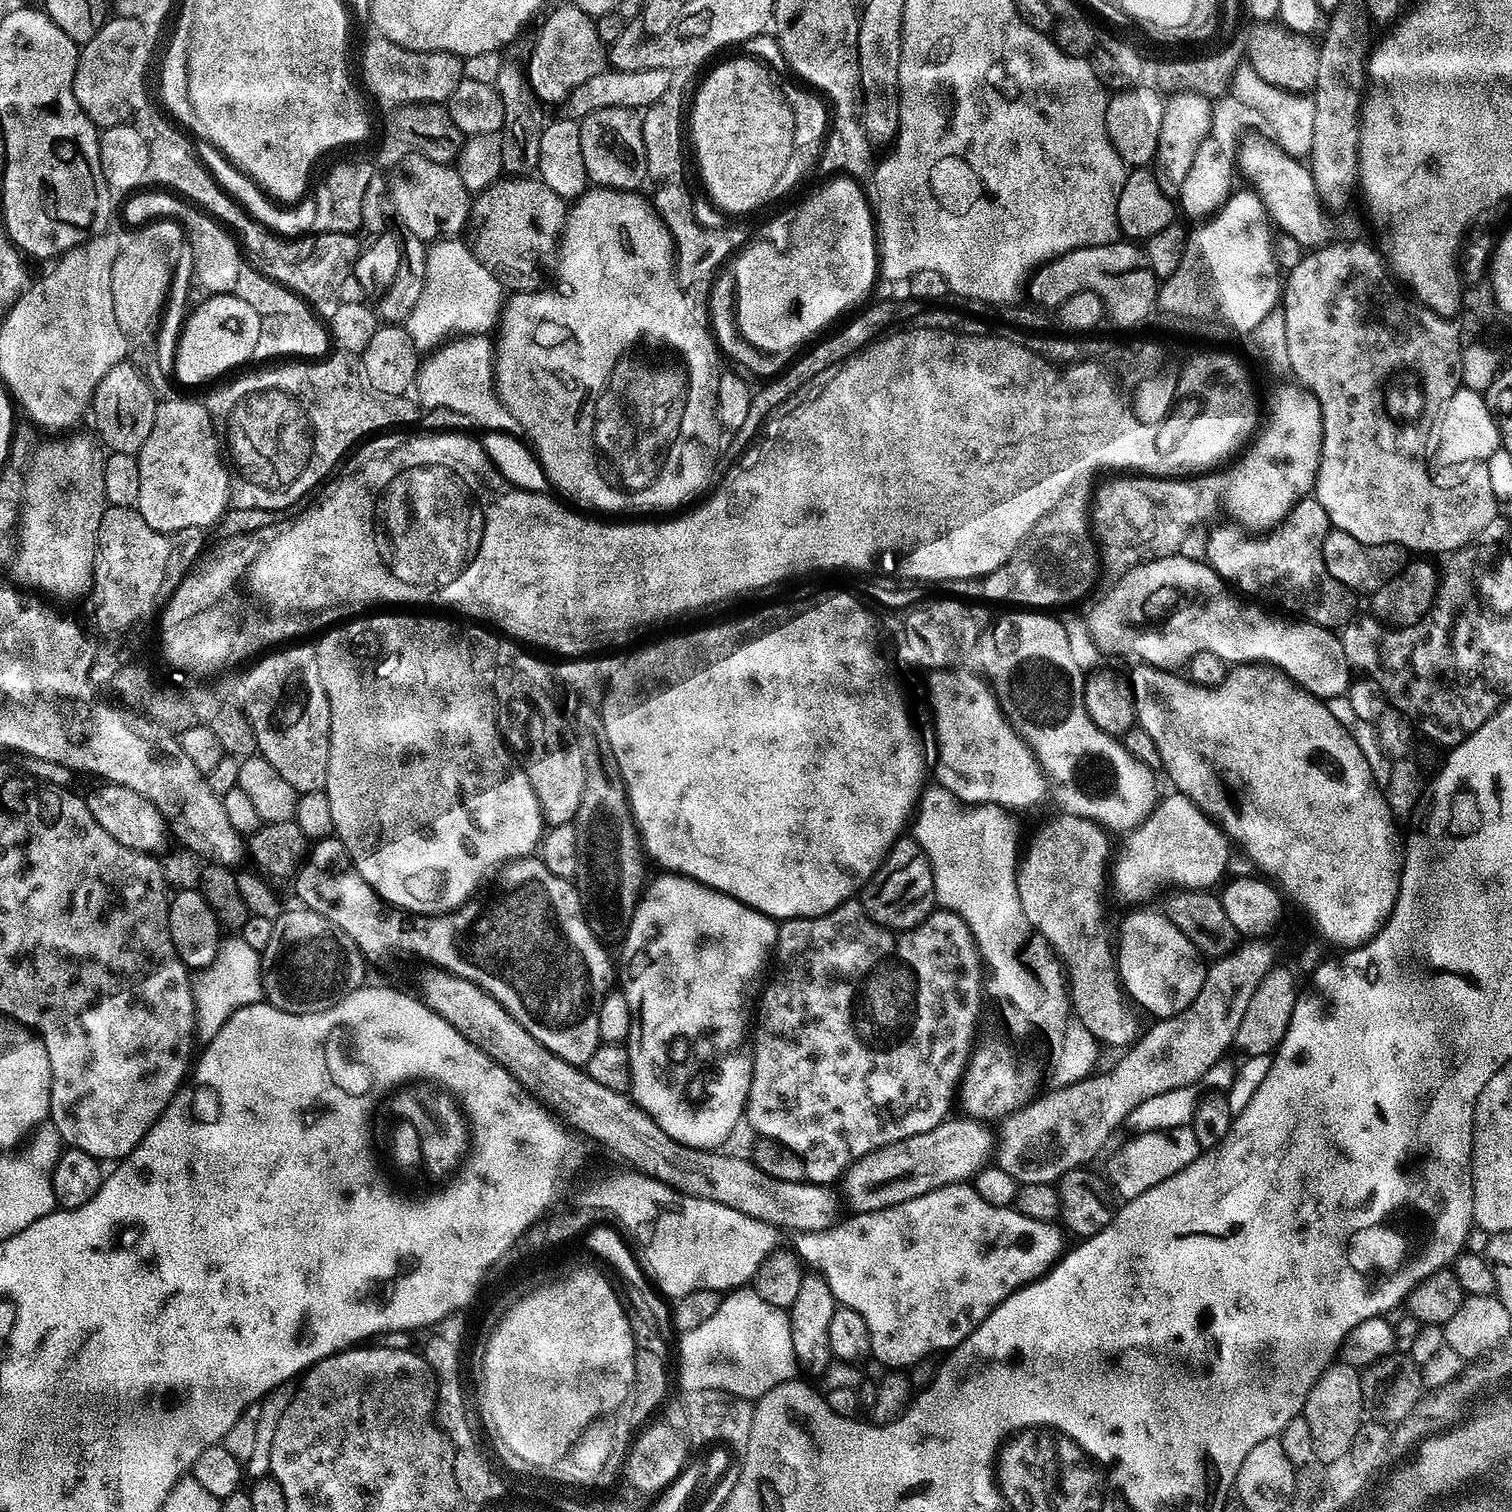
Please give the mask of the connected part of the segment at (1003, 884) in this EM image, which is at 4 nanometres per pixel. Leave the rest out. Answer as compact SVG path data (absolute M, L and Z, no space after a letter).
M943 790L937 792L921 791L918 807L914 812L914 820L920 823L920 839L924 840L924 845L920 847L920 851L928 848L928 853L924 856L928 860L928 865L932 867L932 891L934 900L941 909L958 914L966 922L966 926L970 930L970 934L976 940L976 948L988 948L988 940L1004 940L1004 936L1008 936L1008 928L1004 928L1004 924L1012 924L1012 928L1016 928L1016 924L1020 924L1020 940L1026 944L1031 941L1034 931L1030 922L1026 920L1026 915L1022 912L1022 905L1018 898L1018 886L1016 885L1016 871L1018 865L1018 852L1016 854L1016 824L1011 820L1009 813L998 807L997 804L981 804L979 806L961 806L949 793Z

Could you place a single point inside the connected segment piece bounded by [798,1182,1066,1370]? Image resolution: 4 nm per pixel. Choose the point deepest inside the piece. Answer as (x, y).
(924, 1274)

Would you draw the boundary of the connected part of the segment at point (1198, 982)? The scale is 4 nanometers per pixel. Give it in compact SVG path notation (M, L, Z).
M1140 908L1130 913L1121 922L1116 940L1114 936L1116 972L1127 999L1137 1009L1145 1008L1152 1018L1177 1016L1186 1010L1206 988L1206 964L1200 961L1200 952L1192 944L1193 937L1178 930L1163 911Z

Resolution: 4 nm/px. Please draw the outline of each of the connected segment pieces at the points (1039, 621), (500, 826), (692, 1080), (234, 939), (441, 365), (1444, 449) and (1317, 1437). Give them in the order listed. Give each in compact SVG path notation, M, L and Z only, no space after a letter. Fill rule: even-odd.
M1008 610L1005 616L1000 616L988 629L981 631L978 636L978 643L974 649L975 655L980 655L979 671L982 673L985 680L988 681L991 690L996 695L998 706L1002 710L1002 714L1010 722L1010 726L1017 734L1021 736L1032 748L1032 753L1035 754L1037 762L1043 768L1045 776L1054 788L1054 800L1061 804L1063 811L1070 815L1078 815L1082 819L1090 819L1101 828L1109 833L1127 834L1136 828L1144 821L1147 816L1152 813L1152 809L1156 807L1158 793L1156 793L1156 780L1153 769L1147 768L1142 762L1138 762L1126 749L1123 743L1117 737L1111 736L1108 732L1103 732L1098 726L1094 726L1094 722L1086 714L1086 706L1084 705L1084 682L1086 679L1085 673L1080 673L1080 664L1076 661L1076 656L1072 653L1072 640L1068 637L1068 632L1055 620L1055 615L1049 614L1044 610Z
M368 614L368 615L365 615L365 616L364 616L364 617L363 617L363 618L352 618L352 619L349 619L349 620L348 620L348 621L347 621L347 622L344 622L344 623L341 623L341 624L340 624L340 625L339 625L339 626L332 626L332 627L329 627L329 628L328 628L328 629L327 629L327 631L325 631L325 632L324 632L324 633L326 633L326 634L325 634L325 636L324 636L324 637L322 637L322 638L321 638L321 640L320 640L320 641L318 641L318 642L317 642L317 641L315 641L315 644L314 644L314 647L315 647L315 649L316 649L316 653L317 653L317 654L318 654L318 674L319 674L319 675L320 675L320 676L321 676L321 677L322 677L322 690L326 690L326 698L327 698L327 699L328 699L328 701L329 701L329 702L330 702L330 762L329 762L329 763L328 763L328 773L327 773L327 774L326 774L326 782L325 782L325 783L324 783L324 790L323 790L323 791L324 791L324 793L326 793L326 795L328 795L328 797L329 797L329 798L330 798L330 818L334 818L334 826L333 826L333 827L332 827L332 830L333 830L333 833L334 833L334 836L335 836L335 839L338 839L338 840L340 840L340 841L341 841L341 842L342 842L342 846L346 846L346 850L347 850L347 851L348 851L348 857L349 857L349 858L351 858L351 859L352 859L352 867L353 867L353 868L355 868L355 869L356 869L356 873L357 873L357 874L358 874L358 875L360 875L360 876L361 876L361 878L362 878L362 879L364 879L364 881L366 881L366 883L367 883L367 884L368 884L368 885L369 885L369 886L371 886L371 887L372 887L372 889L373 889L373 891L375 891L375 892L376 892L376 893L377 893L377 895L379 895L379 896L380 896L380 899L381 899L381 900L383 900L383 901L384 901L384 903L385 903L385 905L388 905L388 906L391 906L391 907L392 907L392 908L393 908L393 909L396 909L396 910L403 910L403 911L405 911L405 912L407 912L407 913L409 913L409 914L447 914L447 913L449 913L449 912L451 912L451 911L453 911L453 910L455 910L455 909L457 909L457 908L461 908L461 907L463 907L463 905L464 905L464 904L466 904L466 903L469 903L469 901L471 901L471 900L472 900L472 899L473 899L473 897L475 897L475 896L472 896L472 895L474 895L474 894L475 894L475 892L476 892L476 887L478 887L478 886L479 886L479 884L480 884L480 883L482 883L482 882L483 882L483 880L484 880L484 879L486 879L486 878L487 878L487 876L488 876L488 875L490 875L490 874L491 874L491 872L492 872L492 871L494 871L494 870L495 870L495 868L497 868L497 870L500 870L500 869L503 869L503 868L504 868L504 867L505 867L505 866L507 866L507 865L509 865L509 864L511 864L511 863L512 863L512 862L513 862L513 861L515 861L515 860L523 860L523 859L525 859L525 858L528 858L528 857L531 857L531 856L532 856L532 855L533 855L533 853L535 853L535 852L536 852L536 851L537 851L537 848L538 848L538 845L539 845L539 843L540 843L540 841L541 841L541 839L542 839L542 837L543 837L543 835L544 835L544 833L545 833L545 831L546 831L546 821L545 821L545 819L544 819L544 816L543 816L543 815L542 815L542 814L541 814L541 812L540 812L540 803L539 803L539 802L538 802L538 798L537 798L537 797L536 797L536 795L535 795L535 794L534 794L534 790L533 790L533 789L532 789L532 787L531 787L531 786L530 786L530 778L526 778L526 774L525 774L525 773L524 773L524 771L522 771L522 770L521 770L521 768L520 768L520 765L519 765L519 763L518 763L518 761L517 761L517 759L516 759L516 757L515 757L515 755L513 755L513 753L512 753L512 752L511 752L511 751L510 751L510 749L509 749L509 747L508 747L508 745L507 745L507 744L505 744L505 743L504 743L504 738L503 738L503 736L501 736L501 734L500 734L500 727L499 727L499 726L498 726L498 722L497 722L497 721L496 721L496 698L495 698L495 696L493 696L493 695L492 695L492 689L491 689L491 687L489 687L489 685L488 685L488 684L487 684L487 683L485 683L485 681L484 681L484 684L483 684L483 682L482 682L482 681L480 681L480 676L479 676L479 674L480 674L480 675L481 675L481 673L480 673L480 672L479 672L479 671L478 671L478 668L477 668L477 665L476 665L476 664L475 664L475 663L474 663L474 661L473 661L473 659L472 659L472 653L471 653L471 651L469 651L469 649L468 649L468 648L467 648L467 647L465 647L465 645L464 645L464 644L463 644L463 643L461 643L461 641L460 641L460 644L461 644L461 645L460 645L460 644L459 644L459 642L458 642L458 641L456 641L456 636L455 636L455 634L454 634L454 633L452 633L452 628L451 628L451 626L450 626L450 625L448 625L448 624L447 624L447 622L446 622L446 621L444 621L444 620L435 620L435 618L434 618L434 617L432 617L432 616L372 616L372 615L376 615L376 614Z
M664 878L643 889L637 899L632 921L628 924L628 933L624 936L624 949L620 952L620 984L619 991L626 997L626 1006L630 1006L630 1030L626 1047L630 1058L630 1078L632 1079L631 1095L634 1103L653 1120L656 1125L672 1140L689 1146L716 1146L724 1136L732 1130L732 1120L741 1119L742 1106L748 1103L748 1081L750 1079L750 1052L745 1045L750 1040L750 1016L744 1011L748 1008L748 1000L744 991L748 984L756 980L756 975L764 968L764 959L774 950L774 924L761 912L749 910L744 904L737 903L729 896L721 896L712 888L705 888L696 881L683 878Z
M238 934L221 939L220 953L209 968L195 973L192 980L192 997L196 1011L196 1036L207 1042L226 1026L226 1022L242 1006L259 1004L262 1000L260 986L260 957L261 953L251 949Z
M460 338L435 351L428 358L430 360L425 359L416 374L415 399L424 410L438 408L473 417L480 430L519 433L518 422L514 422L510 410L506 410L500 395L496 393L494 348L486 341L484 338Z
M1458 386L1448 402L1438 410L1436 421L1432 427L1432 436L1428 442L1428 452L1434 464L1447 464L1448 462L1474 462L1485 463L1502 446L1500 428L1486 406L1483 395L1474 389Z
M1333 1362L1308 1391L1302 1415L1306 1422L1310 1422L1310 1434L1314 1437L1317 1461L1327 1462L1348 1455L1348 1450L1354 1442L1354 1434L1362 1423L1360 1417L1362 1377L1360 1376L1361 1373L1349 1364Z

